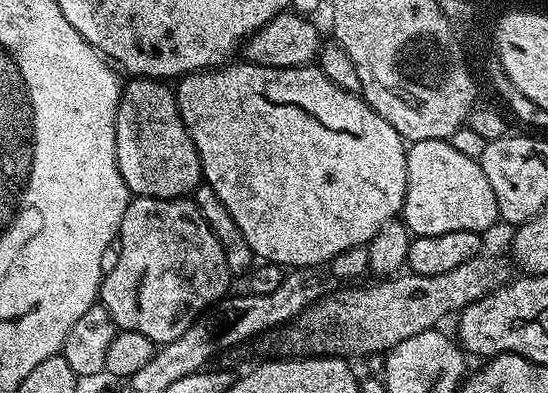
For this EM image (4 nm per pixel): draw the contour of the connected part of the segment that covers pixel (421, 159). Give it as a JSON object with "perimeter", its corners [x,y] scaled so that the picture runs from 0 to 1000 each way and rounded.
{"perimeter":[[[759,359],[741,382],[741,504],[734,519],[732,560],[755,603],[774,598],[810,598],[818,588],[861,588],[885,595],[912,555],[905,527],[905,496],[898,496],[898,473],[891,468],[891,445],[883,445],[872,410],[839,394],[832,374],[812,359]]]}

